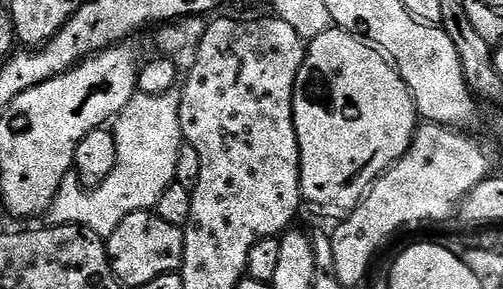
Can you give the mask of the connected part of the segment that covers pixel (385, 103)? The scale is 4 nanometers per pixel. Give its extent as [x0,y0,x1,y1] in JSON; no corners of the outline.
[293,26,419,222]

